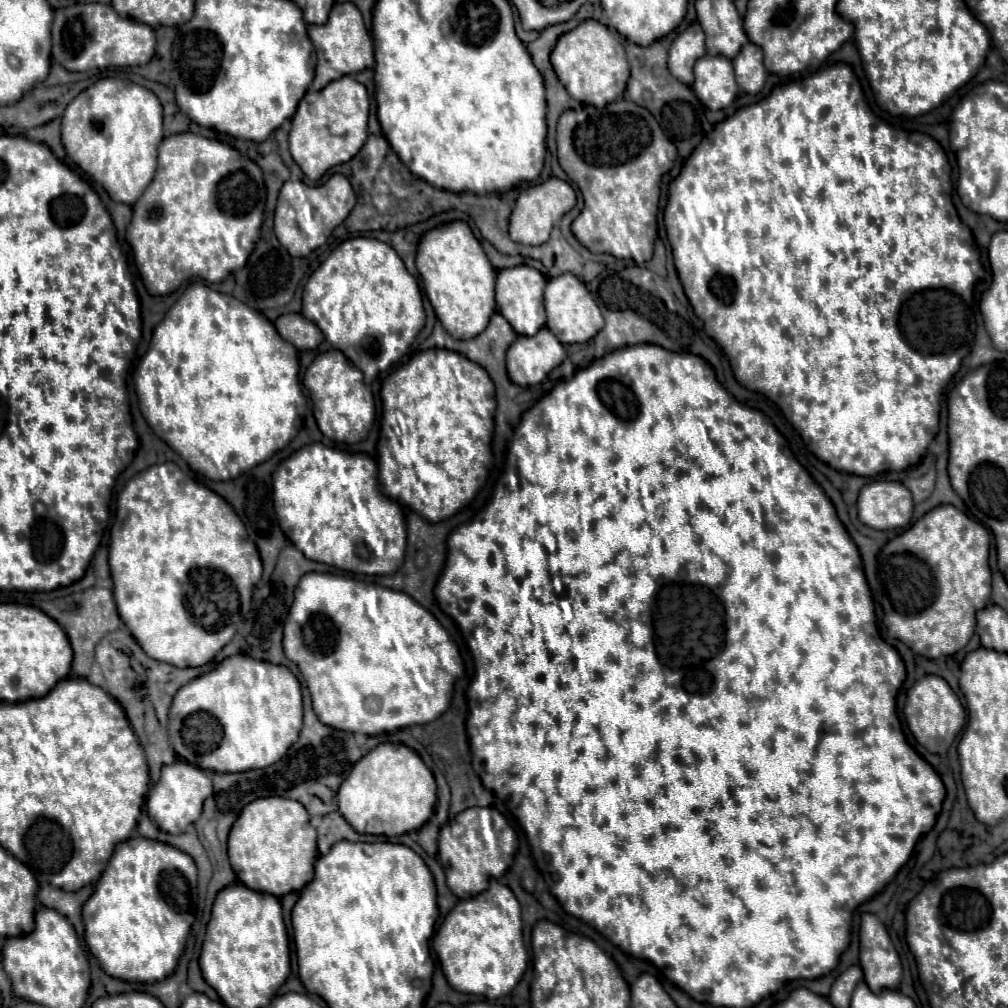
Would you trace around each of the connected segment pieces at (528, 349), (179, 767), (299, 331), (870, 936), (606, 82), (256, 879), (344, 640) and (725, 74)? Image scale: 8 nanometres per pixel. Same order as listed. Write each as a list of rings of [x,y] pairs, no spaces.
[[[540,328],[532,338],[518,336],[508,348],[506,370],[514,384],[534,386],[540,384],[564,360],[564,346],[548,330]]]
[[[176,760],[174,764],[162,768],[160,780],[150,788],[146,802],[148,816],[152,822],[160,826],[160,830],[168,834],[182,834],[192,822],[198,820],[198,816],[202,814],[202,804],[210,794],[212,794],[210,776],[198,766],[188,766],[188,762],[184,760]]]
[[[284,314],[274,322],[274,326],[278,334],[286,342],[292,342],[298,350],[314,350],[324,340],[320,328],[302,314]]]
[[[862,914],[860,964],[870,990],[876,990],[876,994],[882,990],[898,990],[902,964],[884,924],[874,914]]]
[[[584,20],[578,28],[558,38],[558,44],[552,50],[552,66],[574,100],[596,108],[620,100],[630,78],[630,66],[620,36],[596,20]]]
[[[280,796],[250,802],[230,830],[228,858],[238,880],[250,890],[278,898],[300,892],[312,880],[318,858],[316,830],[310,826],[310,814],[300,802]]]
[[[308,572],[294,590],[294,602],[284,622],[284,654],[300,666],[312,696],[316,716],[326,726],[364,736],[428,724],[450,706],[462,658],[442,624],[404,592],[366,584],[336,574]]]
[[[704,56],[694,66],[694,84],[692,90],[700,102],[710,110],[728,108],[738,92],[732,62],[728,58]]]

